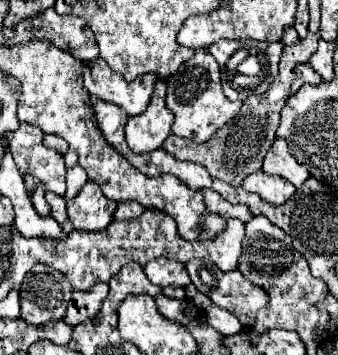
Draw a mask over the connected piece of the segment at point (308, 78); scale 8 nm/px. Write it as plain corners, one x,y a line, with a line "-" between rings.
298,64
296,68
300,68
300,70
298,70
298,78
296,78
294,84
292,84
292,92
296,92
302,84
320,84
320,82
322,82
320,74
314,72
308,64

